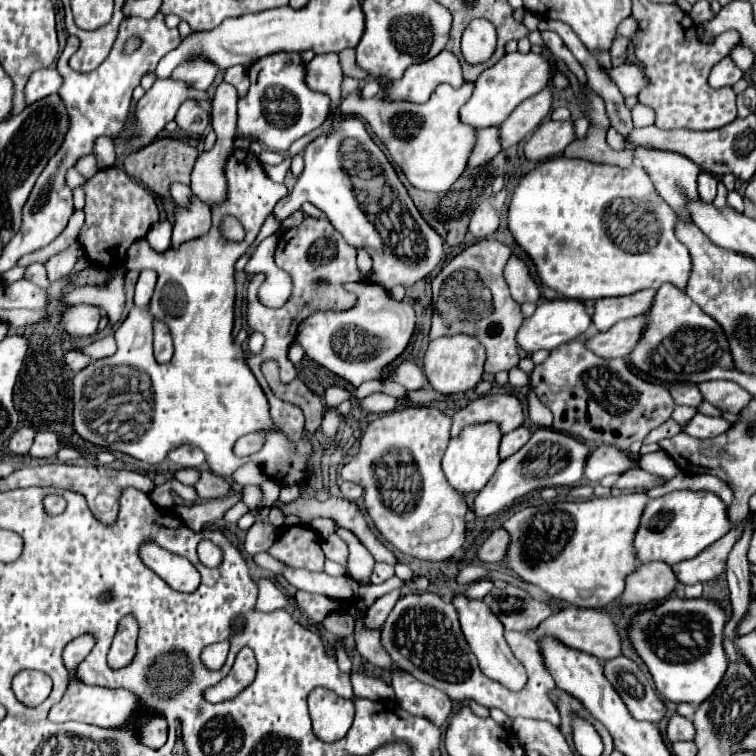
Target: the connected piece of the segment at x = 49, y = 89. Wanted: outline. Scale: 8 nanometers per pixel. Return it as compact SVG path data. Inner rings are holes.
M45 68L31 74L27 86L25 86L25 98L27 104L33 104L35 100L41 100L49 94L55 94L61 88L61 74L57 74L57 68Z

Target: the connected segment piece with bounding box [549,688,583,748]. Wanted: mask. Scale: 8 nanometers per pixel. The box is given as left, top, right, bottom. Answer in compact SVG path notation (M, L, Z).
M553 688L551 692L549 692L549 698L557 704L557 708L559 708L559 714L561 714L561 732L563 732L563 736L565 736L565 740L571 744L571 748L573 748L573 742L571 742L571 712L573 710L577 710L579 714L581 714L581 704L571 696L571 694L567 694L565 690L561 690L561 688Z

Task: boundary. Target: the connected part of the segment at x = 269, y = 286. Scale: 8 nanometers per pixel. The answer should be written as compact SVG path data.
M273 262L275 272L267 276L267 280L261 286L261 302L265 302L267 306L283 306L285 300L291 294L291 278L287 278L287 274L283 270L279 270Z

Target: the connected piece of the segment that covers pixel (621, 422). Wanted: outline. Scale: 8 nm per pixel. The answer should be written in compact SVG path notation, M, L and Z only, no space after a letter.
M577 340L551 350L549 358L543 364L535 366L529 378L531 378L531 388L537 394L537 398L553 412L553 430L569 434L577 440L581 438L581 442L589 446L611 444L627 452L633 442L643 440L653 428L669 420L675 406L669 390L663 384L647 382L639 378L637 374L633 374L625 358L613 358L613 360L601 358L593 354L591 350L587 350Z

